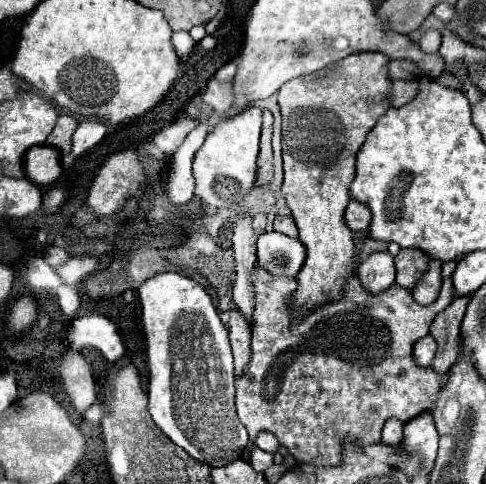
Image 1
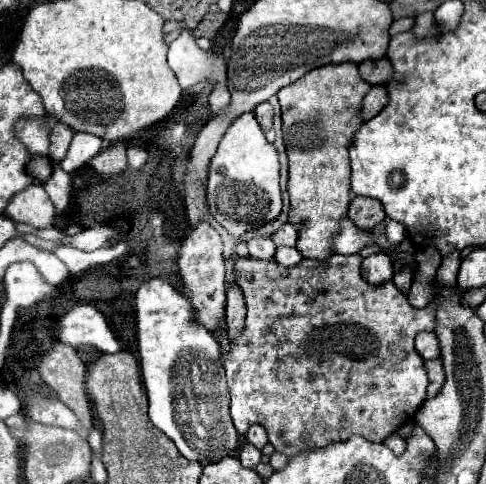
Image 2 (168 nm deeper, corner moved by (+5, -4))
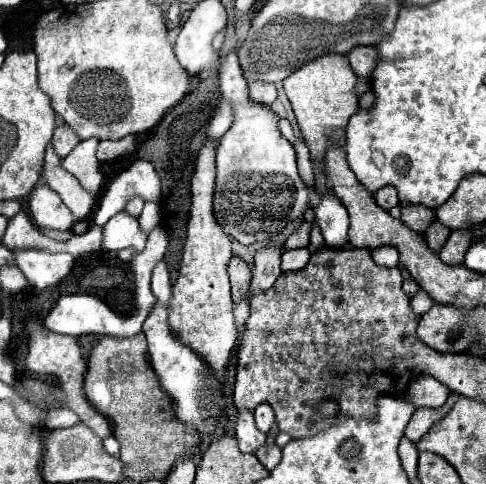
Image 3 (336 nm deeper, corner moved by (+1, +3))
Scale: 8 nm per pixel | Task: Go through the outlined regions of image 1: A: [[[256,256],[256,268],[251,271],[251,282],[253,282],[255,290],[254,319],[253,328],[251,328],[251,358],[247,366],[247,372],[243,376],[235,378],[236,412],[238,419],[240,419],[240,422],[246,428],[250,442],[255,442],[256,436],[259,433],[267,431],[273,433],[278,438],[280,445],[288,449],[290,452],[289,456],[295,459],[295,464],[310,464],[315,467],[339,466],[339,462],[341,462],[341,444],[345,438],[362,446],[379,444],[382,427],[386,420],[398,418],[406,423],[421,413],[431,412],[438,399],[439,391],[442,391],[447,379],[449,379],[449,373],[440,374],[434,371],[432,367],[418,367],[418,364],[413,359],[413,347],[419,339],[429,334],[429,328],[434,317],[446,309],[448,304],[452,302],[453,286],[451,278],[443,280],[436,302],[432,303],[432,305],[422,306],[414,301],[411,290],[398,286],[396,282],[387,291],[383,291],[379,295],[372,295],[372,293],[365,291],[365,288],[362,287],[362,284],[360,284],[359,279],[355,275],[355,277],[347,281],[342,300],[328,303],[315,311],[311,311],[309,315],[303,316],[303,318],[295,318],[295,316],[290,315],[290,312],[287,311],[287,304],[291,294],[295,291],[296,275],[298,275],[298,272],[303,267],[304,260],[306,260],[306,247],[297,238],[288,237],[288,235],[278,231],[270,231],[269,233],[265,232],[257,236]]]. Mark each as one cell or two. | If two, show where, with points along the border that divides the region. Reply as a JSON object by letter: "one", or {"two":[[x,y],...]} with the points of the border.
{"A":{"two":[[256,267],[263,268],[274,275],[294,278]]}}

